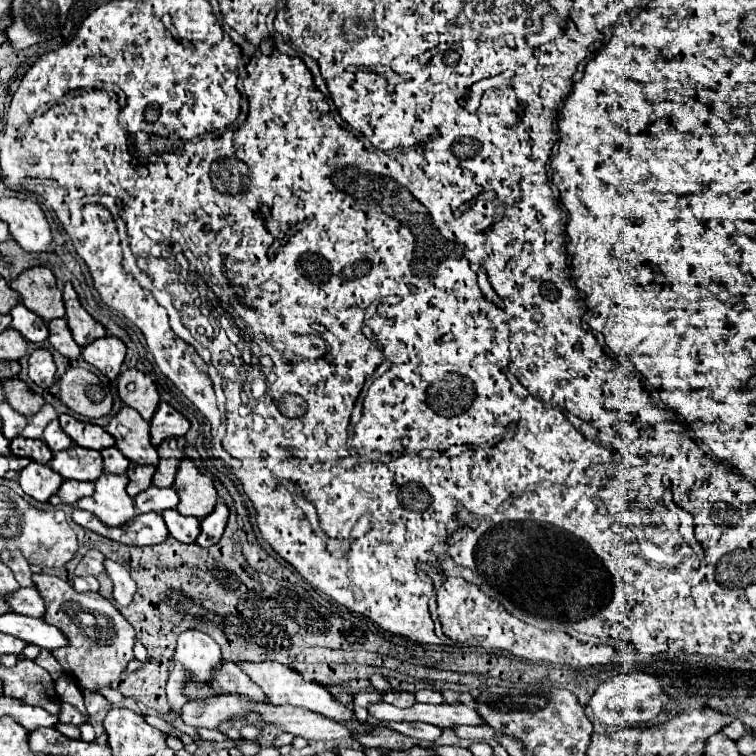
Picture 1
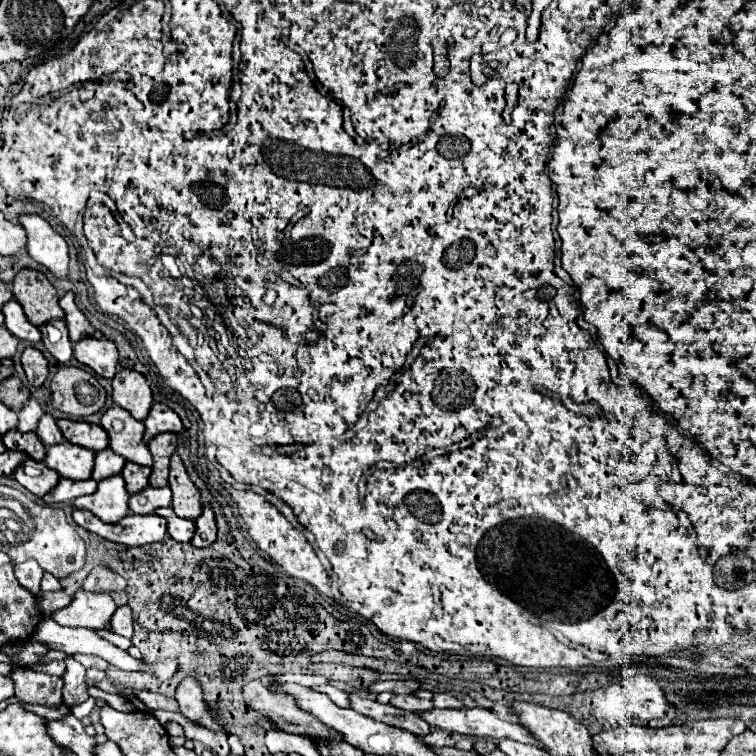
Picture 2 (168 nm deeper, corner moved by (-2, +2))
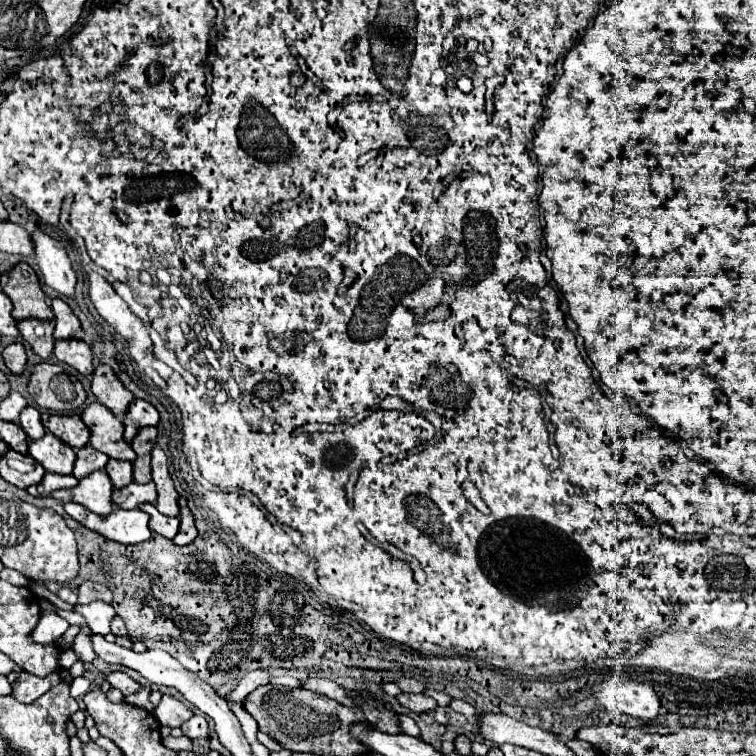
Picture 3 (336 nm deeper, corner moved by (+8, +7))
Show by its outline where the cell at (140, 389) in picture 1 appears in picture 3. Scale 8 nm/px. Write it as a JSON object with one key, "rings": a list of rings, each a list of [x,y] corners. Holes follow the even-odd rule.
{"rings":[[[98,366],[92,374],[92,394],[100,404],[104,404],[118,420],[124,418],[124,412],[128,410],[132,402],[132,394],[118,382],[116,374],[110,366]]]}

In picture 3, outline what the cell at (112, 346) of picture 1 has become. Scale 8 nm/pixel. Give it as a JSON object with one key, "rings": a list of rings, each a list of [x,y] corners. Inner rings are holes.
{"rings":[[[56,340],[54,342],[54,356],[60,362],[76,368],[80,374],[92,374],[94,372],[92,350],[82,340]]]}

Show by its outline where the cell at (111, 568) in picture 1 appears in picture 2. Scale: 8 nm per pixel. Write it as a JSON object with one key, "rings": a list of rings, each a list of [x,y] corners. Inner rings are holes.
{"rings":[[[122,605],[116,609],[116,613],[112,615],[112,631],[116,631],[122,637],[132,637],[132,615],[128,605]]]}

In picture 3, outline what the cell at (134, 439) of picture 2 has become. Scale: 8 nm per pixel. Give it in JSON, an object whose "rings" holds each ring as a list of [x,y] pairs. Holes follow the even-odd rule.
{"rings":[[[100,402],[88,404],[82,412],[82,422],[90,430],[90,444],[98,452],[104,452],[108,458],[134,462],[136,454],[122,438],[124,424],[114,414],[110,414],[106,406]]]}

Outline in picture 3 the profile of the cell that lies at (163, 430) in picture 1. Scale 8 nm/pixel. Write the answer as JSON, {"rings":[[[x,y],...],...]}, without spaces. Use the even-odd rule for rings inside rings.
{"rings":[[[132,400],[128,410],[126,410],[126,416],[122,420],[124,424],[124,440],[130,442],[136,432],[144,426],[156,426],[160,420],[156,408],[144,400]]]}

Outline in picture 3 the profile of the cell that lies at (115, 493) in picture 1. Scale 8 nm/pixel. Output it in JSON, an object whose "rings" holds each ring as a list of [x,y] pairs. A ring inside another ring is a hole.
{"rings":[[[98,470],[98,472],[84,476],[78,482],[78,486],[70,490],[54,490],[50,496],[62,502],[78,502],[84,508],[92,510],[94,514],[108,516],[112,512],[112,502],[110,502],[112,488],[114,488],[112,480],[106,476],[106,472]]]}

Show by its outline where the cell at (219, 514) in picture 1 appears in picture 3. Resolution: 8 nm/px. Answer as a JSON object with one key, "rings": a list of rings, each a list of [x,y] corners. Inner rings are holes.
{"rings":[[[180,498],[178,504],[180,504],[180,530],[178,530],[178,536],[174,538],[174,544],[186,546],[198,536],[198,530],[194,526],[194,516],[190,514],[190,508],[186,506],[186,500]]]}

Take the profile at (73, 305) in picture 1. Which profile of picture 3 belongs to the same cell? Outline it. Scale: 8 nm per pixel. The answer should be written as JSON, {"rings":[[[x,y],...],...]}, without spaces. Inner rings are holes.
{"rings":[[[54,298],[52,300],[52,312],[54,312],[54,324],[56,324],[56,328],[54,328],[56,340],[70,340],[70,338],[80,340],[84,336],[78,318],[72,314],[72,310],[68,308],[66,302]]]}

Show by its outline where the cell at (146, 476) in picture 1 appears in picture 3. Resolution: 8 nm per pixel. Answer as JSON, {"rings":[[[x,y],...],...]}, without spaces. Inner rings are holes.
{"rings":[[[108,460],[106,474],[110,476],[114,488],[122,488],[132,482],[132,464],[124,460]]]}

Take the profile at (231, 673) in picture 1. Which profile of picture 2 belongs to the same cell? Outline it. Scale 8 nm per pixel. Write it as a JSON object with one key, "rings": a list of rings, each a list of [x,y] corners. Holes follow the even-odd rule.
{"rings":[[[260,679],[250,681],[250,685],[244,685],[242,695],[244,695],[244,701],[252,709],[266,715],[280,729],[284,729],[288,733],[306,735],[306,737],[312,737],[314,741],[342,739],[340,733],[336,733],[334,729],[328,729],[324,723],[316,721],[316,717],[312,717],[310,713],[304,713],[292,697],[268,691]]]}

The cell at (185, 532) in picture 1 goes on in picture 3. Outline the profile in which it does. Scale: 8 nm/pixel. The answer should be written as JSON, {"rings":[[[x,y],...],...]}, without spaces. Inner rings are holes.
{"rings":[[[140,504],[140,510],[144,510],[148,516],[150,516],[150,530],[152,532],[158,532],[166,538],[174,538],[178,534],[178,524],[180,520],[178,518],[170,518],[170,516],[164,516],[160,514],[154,504]]]}

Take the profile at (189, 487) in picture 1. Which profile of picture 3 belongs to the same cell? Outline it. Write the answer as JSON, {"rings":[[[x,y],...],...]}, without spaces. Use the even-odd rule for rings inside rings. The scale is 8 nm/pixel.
{"rings":[[[156,446],[152,450],[150,466],[152,466],[152,480],[158,490],[158,500],[156,500],[158,512],[162,512],[164,516],[178,516],[178,512],[180,512],[178,492],[174,490],[172,478],[168,474],[168,460],[166,460],[166,454],[162,452],[160,446]]]}

